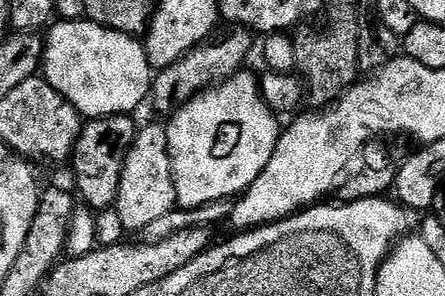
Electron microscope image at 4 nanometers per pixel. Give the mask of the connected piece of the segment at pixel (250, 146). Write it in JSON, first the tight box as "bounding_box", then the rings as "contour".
{"bounding_box":[165,72,280,212],"contour":[[[240,72],[221,85],[204,90],[170,115],[168,122],[171,123],[166,123],[165,129],[173,168],[175,201],[180,207],[184,206],[185,209],[195,212],[211,203],[234,199],[242,195],[244,190],[248,190],[257,180],[257,176],[261,176],[265,164],[269,164],[279,143],[280,119],[265,104],[260,79],[247,73]]]}

